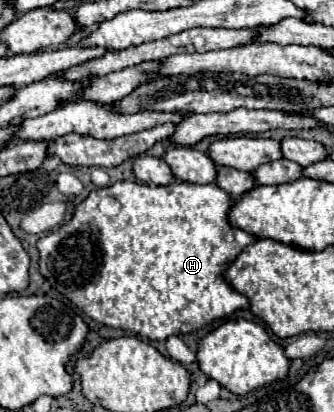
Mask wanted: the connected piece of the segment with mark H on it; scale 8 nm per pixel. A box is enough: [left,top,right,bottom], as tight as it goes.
[38,180,256,340]

